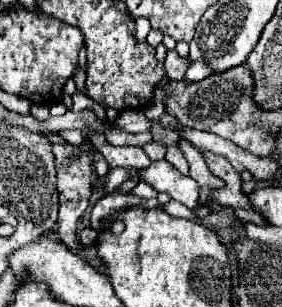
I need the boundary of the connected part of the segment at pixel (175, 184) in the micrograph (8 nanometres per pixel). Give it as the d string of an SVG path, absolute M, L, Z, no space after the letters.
M167 160L153 162L147 170L139 170L141 180L151 184L157 192L169 194L173 200L185 204L189 210L195 210L199 204L199 184L177 172Z

